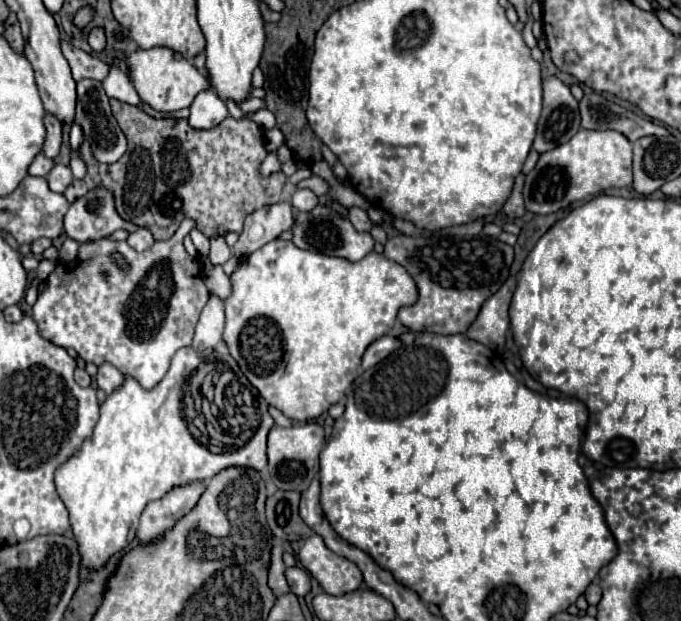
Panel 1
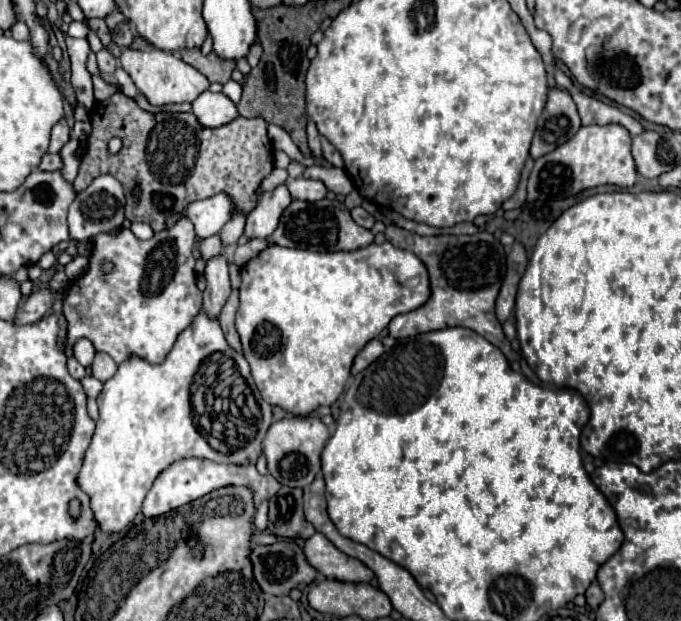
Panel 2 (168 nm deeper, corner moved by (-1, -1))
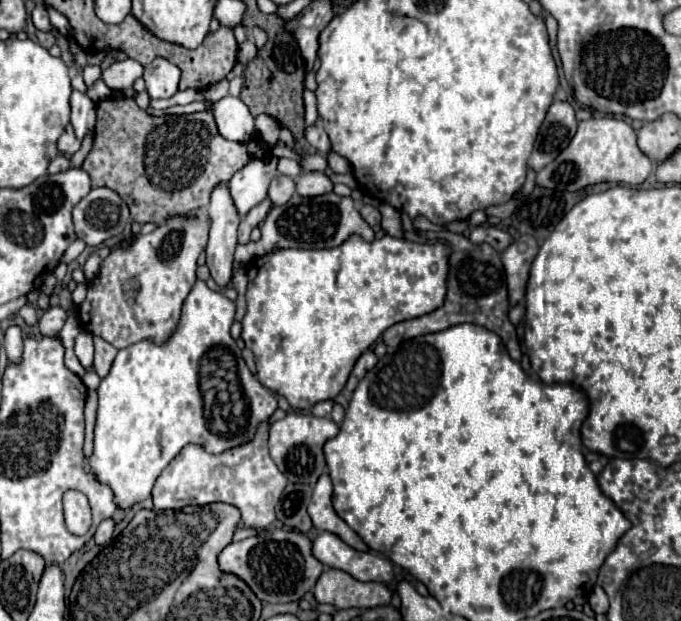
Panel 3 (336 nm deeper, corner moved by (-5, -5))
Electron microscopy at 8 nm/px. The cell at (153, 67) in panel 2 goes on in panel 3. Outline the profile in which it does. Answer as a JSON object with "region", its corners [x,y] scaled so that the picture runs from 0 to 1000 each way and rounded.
{"region":[[[228,92],[213,108],[213,118],[210,118],[216,150],[222,153],[222,159],[254,156],[260,150],[263,121],[266,121],[266,114],[260,111],[260,105],[254,105],[251,98],[245,98],[239,92]]]}

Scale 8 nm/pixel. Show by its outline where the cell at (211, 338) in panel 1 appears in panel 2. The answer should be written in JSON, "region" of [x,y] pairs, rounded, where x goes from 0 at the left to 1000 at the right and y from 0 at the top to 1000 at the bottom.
{"region":[[[322,411],[310,420],[304,420],[304,430],[301,430],[304,465],[298,469],[298,501],[304,510],[313,510],[313,514],[322,514],[322,504],[339,472],[333,427],[336,427],[333,417],[327,411]]]}

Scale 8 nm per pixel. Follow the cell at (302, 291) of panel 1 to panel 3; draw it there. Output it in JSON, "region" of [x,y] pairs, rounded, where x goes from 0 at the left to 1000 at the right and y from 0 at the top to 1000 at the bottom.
{"region":[[[518,378],[510,388],[504,388],[498,398],[489,398],[489,401],[407,401],[401,407],[377,414],[374,420],[366,424],[366,433],[363,433],[363,443],[366,443],[363,504],[354,517],[357,520],[354,543],[360,549],[360,559],[369,562],[374,572],[377,610],[383,614],[383,620],[416,636],[430,659],[448,662],[448,659],[457,659],[468,646],[489,643],[510,617],[510,607],[512,607],[521,581],[527,578],[527,572],[536,568],[559,543],[559,536],[565,530],[571,530],[574,523],[580,523],[586,517],[618,510],[618,507],[633,504],[636,498],[648,494],[648,485],[653,481],[653,440],[656,436],[659,436],[659,391],[606,391],[592,382],[571,382],[571,378],[551,385],[545,391]]]}

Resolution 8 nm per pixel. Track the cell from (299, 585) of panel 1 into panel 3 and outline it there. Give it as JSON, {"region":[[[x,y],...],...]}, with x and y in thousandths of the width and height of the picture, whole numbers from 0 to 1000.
{"region":[[[401,849],[392,855],[380,855],[374,865],[357,868],[357,871],[339,871],[319,897],[322,903],[322,916],[327,923],[339,923],[351,932],[357,932],[372,955],[392,971],[424,971],[424,968],[439,968],[468,932],[468,926],[474,923],[474,907],[465,903],[457,894],[457,871],[454,865],[448,865],[448,858],[436,858],[433,852],[419,852],[419,849]]]}

